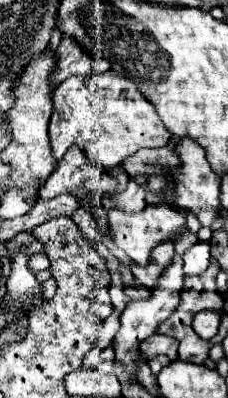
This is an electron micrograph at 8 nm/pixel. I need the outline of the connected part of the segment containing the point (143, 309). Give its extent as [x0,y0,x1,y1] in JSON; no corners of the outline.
[113,254,183,382]

